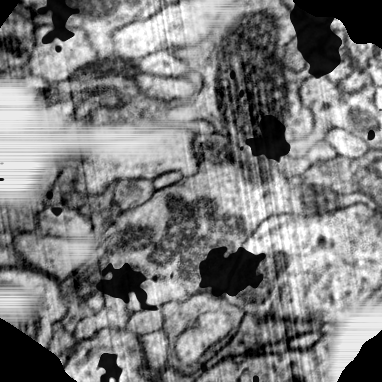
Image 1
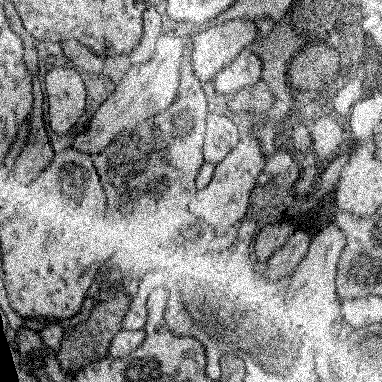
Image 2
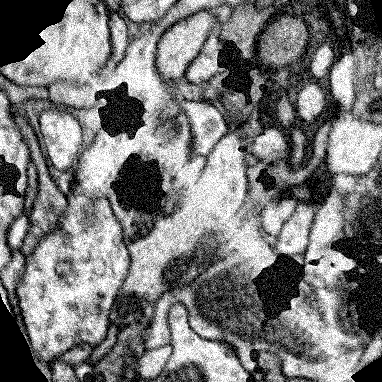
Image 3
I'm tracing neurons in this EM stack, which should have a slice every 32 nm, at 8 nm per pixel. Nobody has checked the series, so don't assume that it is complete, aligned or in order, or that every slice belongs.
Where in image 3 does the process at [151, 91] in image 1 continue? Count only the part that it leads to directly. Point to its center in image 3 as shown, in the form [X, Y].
[274, 214]

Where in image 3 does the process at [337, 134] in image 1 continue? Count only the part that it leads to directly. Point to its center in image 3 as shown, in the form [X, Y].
[149, 366]

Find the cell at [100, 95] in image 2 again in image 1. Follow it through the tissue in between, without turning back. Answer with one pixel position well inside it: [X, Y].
[177, 316]

